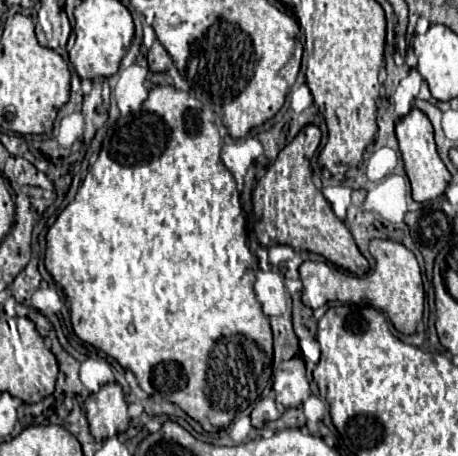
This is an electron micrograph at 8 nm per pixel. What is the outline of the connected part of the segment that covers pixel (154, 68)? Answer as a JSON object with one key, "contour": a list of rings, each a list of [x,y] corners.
{"contour":[[[156,40],[148,52],[148,70],[150,72],[166,72],[166,68],[172,66],[170,54],[164,50],[164,46]]]}

